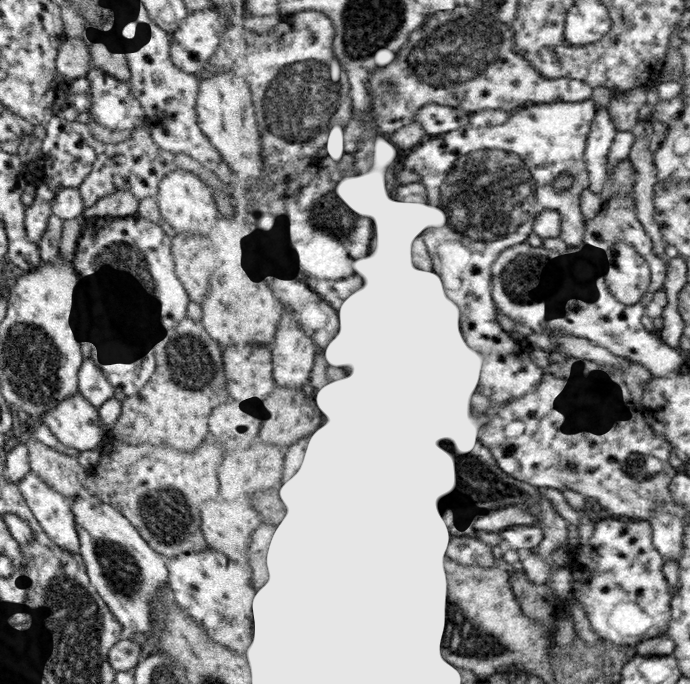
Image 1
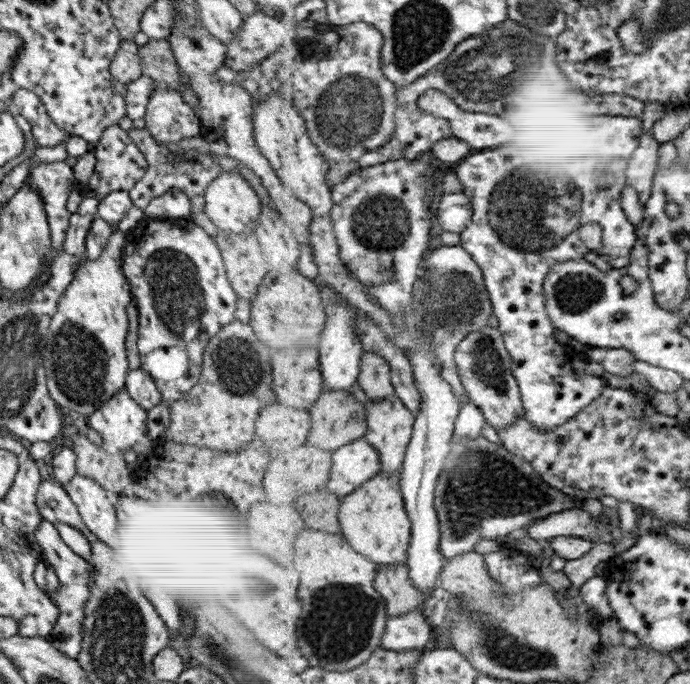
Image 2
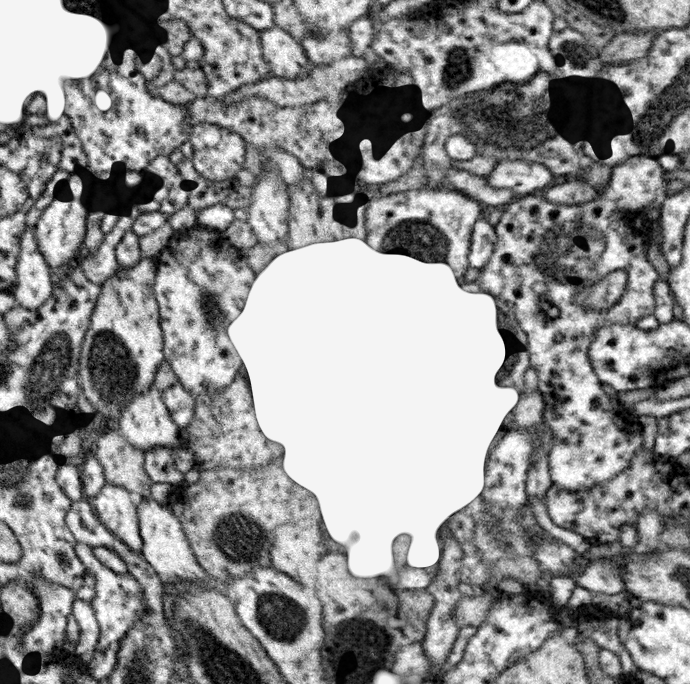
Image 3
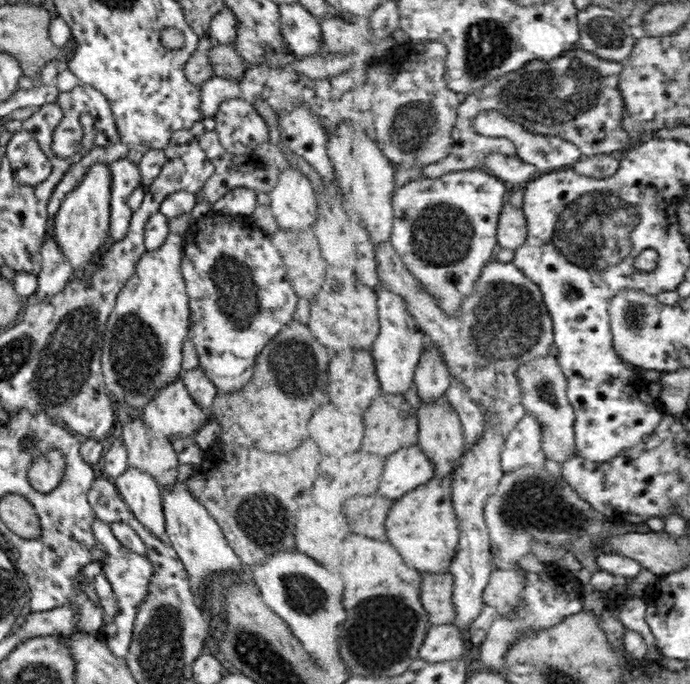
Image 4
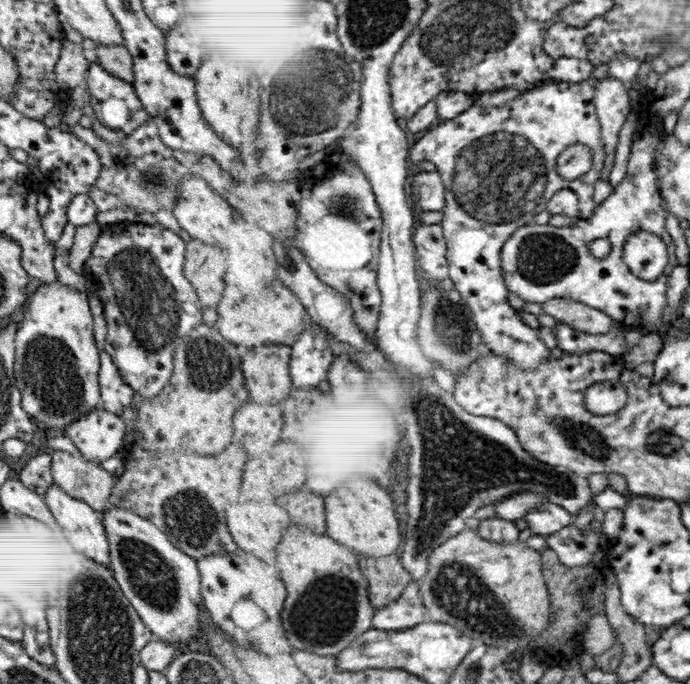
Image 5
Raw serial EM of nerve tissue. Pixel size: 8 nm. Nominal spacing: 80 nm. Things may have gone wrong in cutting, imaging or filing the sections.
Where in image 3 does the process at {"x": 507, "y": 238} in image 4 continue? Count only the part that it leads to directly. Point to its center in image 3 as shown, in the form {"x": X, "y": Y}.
{"x": 484, "y": 239}

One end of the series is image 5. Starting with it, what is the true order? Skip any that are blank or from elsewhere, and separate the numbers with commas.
5, 1, 2, 4, 3

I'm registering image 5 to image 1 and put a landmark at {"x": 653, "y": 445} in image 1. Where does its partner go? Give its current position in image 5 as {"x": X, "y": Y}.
{"x": 675, "y": 422}

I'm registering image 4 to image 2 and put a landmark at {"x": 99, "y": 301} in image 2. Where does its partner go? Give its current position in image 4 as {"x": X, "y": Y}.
{"x": 158, "y": 302}

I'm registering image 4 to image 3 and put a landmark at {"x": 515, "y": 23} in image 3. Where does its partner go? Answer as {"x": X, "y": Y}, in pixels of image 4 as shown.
{"x": 541, "y": 2}

